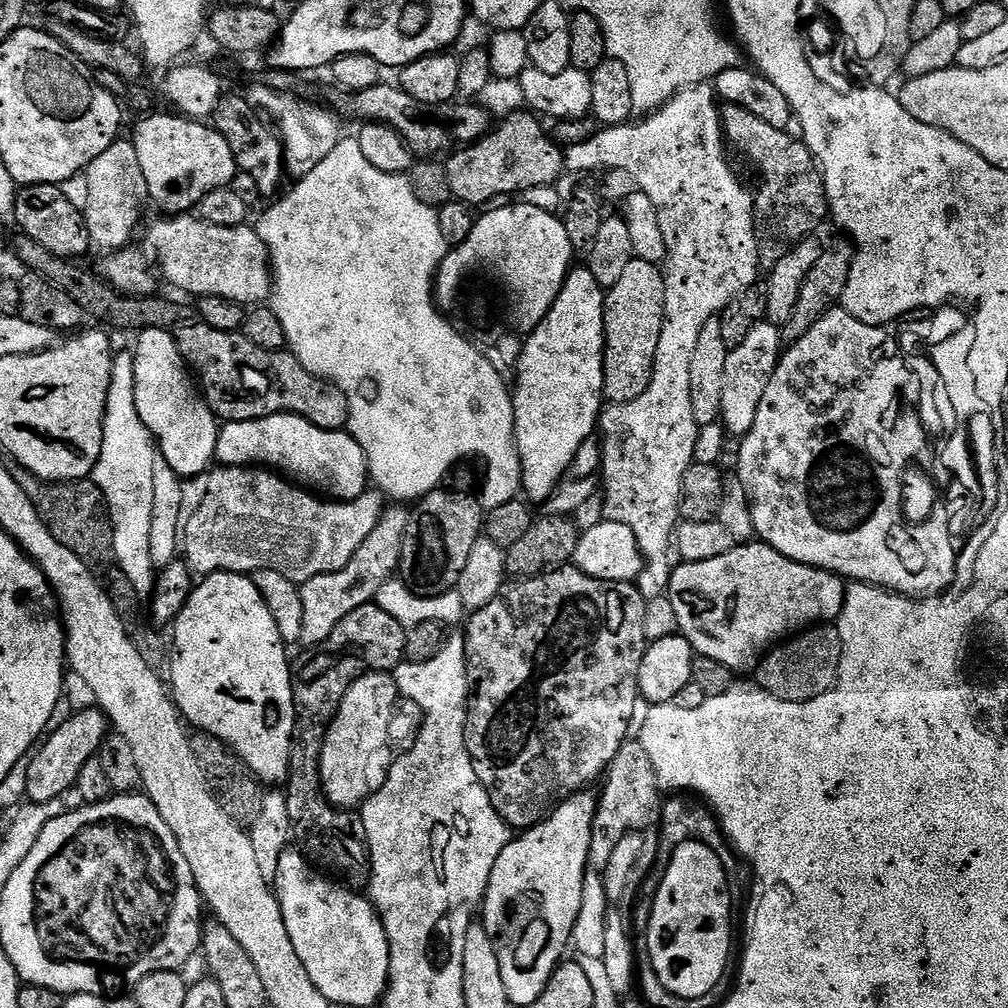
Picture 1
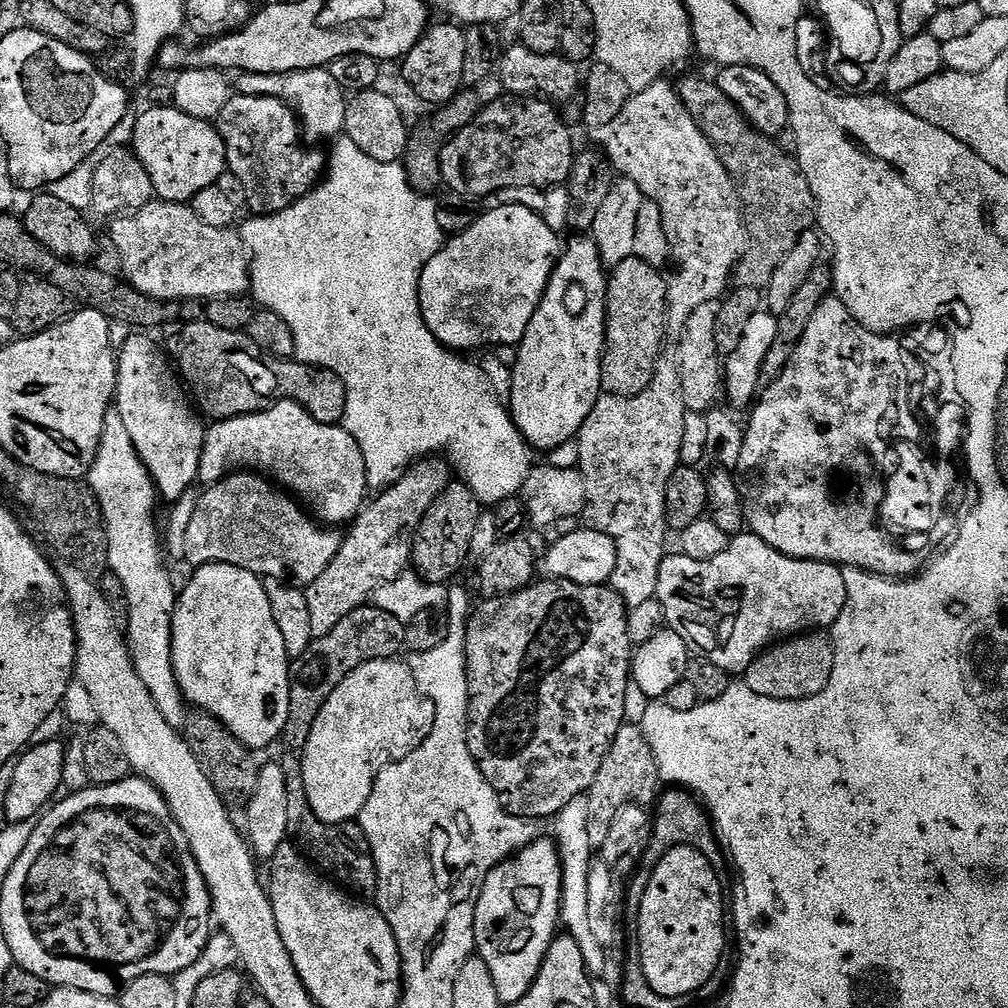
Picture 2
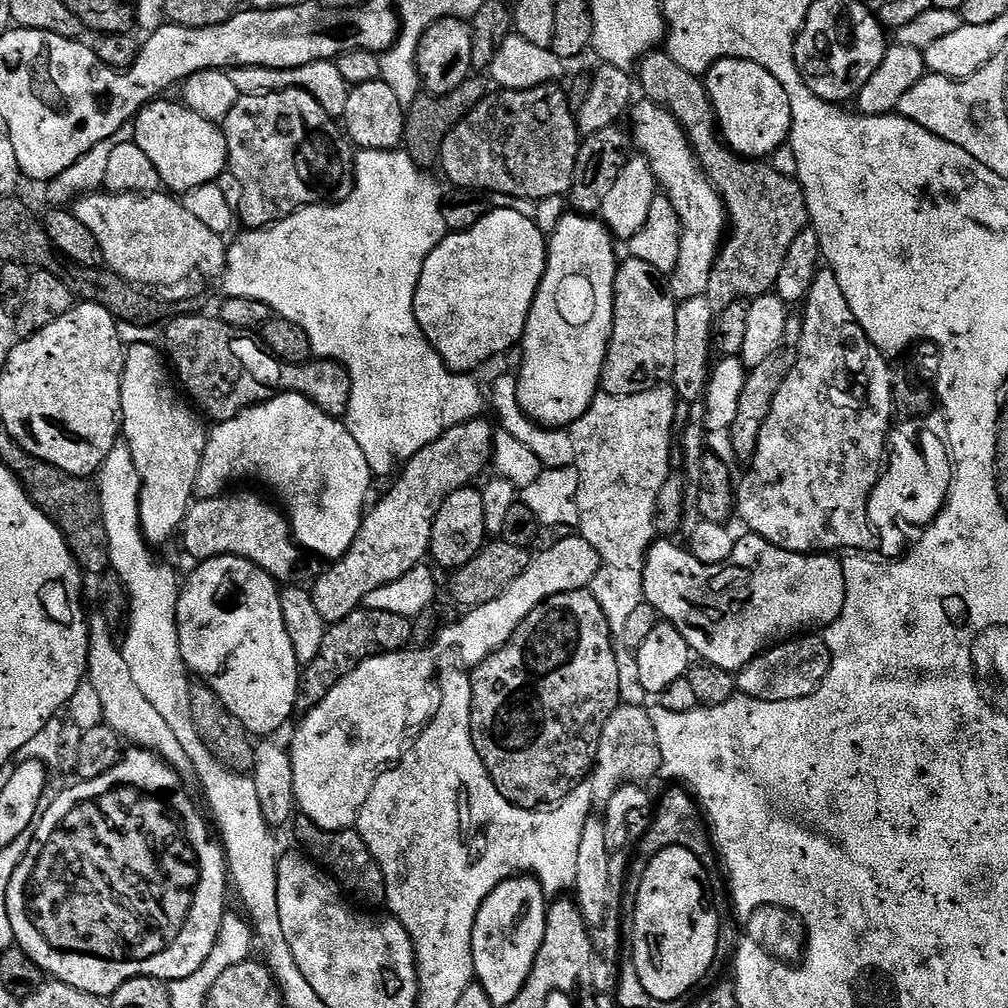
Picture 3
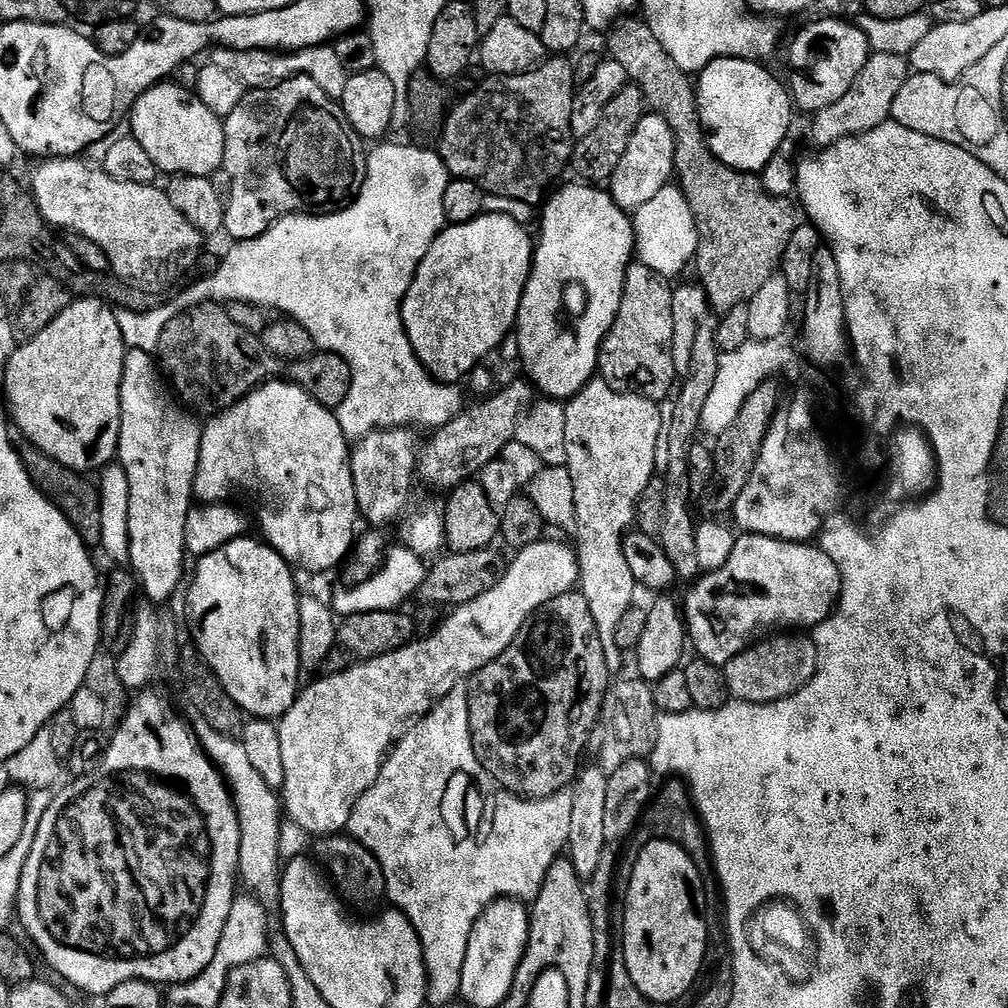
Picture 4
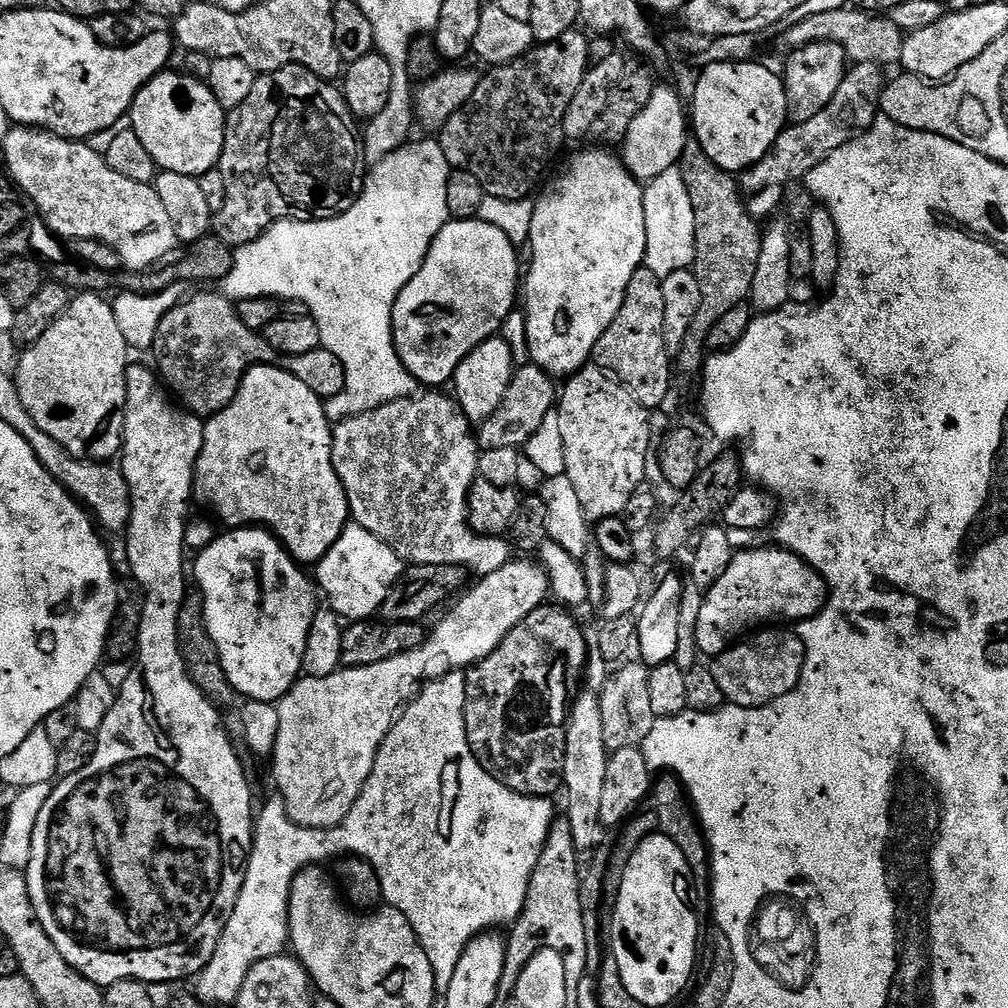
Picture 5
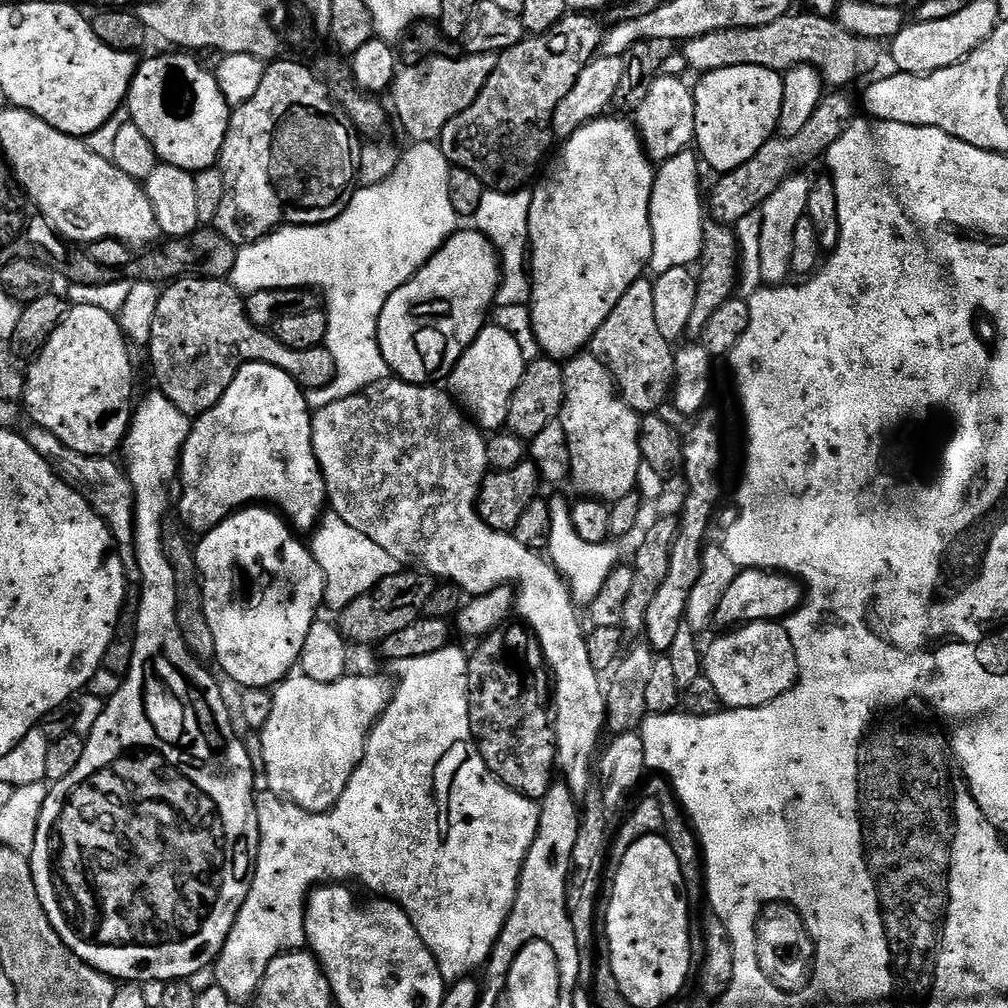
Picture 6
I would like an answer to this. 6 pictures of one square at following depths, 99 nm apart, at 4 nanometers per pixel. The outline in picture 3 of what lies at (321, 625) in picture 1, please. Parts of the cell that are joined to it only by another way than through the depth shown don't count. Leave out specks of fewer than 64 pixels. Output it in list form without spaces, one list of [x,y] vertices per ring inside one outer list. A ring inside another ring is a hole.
[[[485,418],[467,420],[442,434],[430,446],[422,446],[418,454],[414,454],[403,465],[404,473],[397,480],[396,485],[377,502],[365,511],[364,521],[360,523],[358,538],[346,550],[340,560],[335,561],[316,580],[316,585],[311,585],[310,591],[314,598],[314,606],[318,614],[322,614],[325,625],[331,626],[342,622],[351,612],[363,605],[364,600],[374,590],[402,578],[406,573],[415,568],[429,555],[432,546],[432,527],[434,518],[438,518],[438,510],[442,510],[442,502],[454,494],[454,490],[469,487],[484,472],[484,467],[492,464],[492,449],[494,447],[494,427]]]

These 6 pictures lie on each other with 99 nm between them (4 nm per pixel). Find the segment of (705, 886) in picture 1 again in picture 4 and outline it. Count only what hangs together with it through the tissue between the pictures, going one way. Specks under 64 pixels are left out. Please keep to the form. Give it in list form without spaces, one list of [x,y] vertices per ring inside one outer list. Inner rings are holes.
[[[652,838],[634,862],[634,874],[628,877],[629,888],[622,900],[625,910],[625,928],[622,947],[625,950],[626,970],[638,986],[638,990],[651,1000],[653,1005],[672,1004],[680,1000],[696,984],[704,968],[704,955],[708,952],[708,924],[696,905],[696,892],[700,888],[702,875],[682,846],[672,841]]]

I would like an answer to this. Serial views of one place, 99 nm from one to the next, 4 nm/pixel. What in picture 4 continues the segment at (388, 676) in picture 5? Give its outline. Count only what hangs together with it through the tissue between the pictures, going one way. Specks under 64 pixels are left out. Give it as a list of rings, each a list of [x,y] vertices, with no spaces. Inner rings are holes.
[[[551,538],[539,540],[534,546],[526,546],[519,549],[515,553],[516,556],[512,561],[507,561],[506,567],[501,571],[500,580],[490,590],[486,590],[486,594],[478,594],[478,598],[474,598],[474,602],[466,602],[465,604],[453,607],[452,612],[443,617],[442,623],[431,636],[427,638],[417,638],[404,648],[399,648],[396,652],[391,652],[385,656],[374,658],[365,664],[359,664],[353,668],[347,668],[345,672],[338,672],[329,675],[328,680],[320,680],[317,684],[312,684],[303,689],[297,695],[294,706],[290,706],[290,710],[285,716],[280,717],[278,727],[280,729],[280,741],[282,742],[282,770],[286,772],[284,779],[284,787],[282,789],[282,808],[286,813],[287,819],[299,826],[303,832],[311,834],[313,837],[335,836],[343,833],[348,827],[352,811],[356,808],[356,803],[366,794],[366,790],[370,790],[374,786],[374,782],[378,778],[378,774],[382,770],[388,753],[392,751],[397,740],[408,731],[409,727],[416,723],[421,716],[425,716],[435,704],[442,698],[446,698],[446,694],[450,694],[450,690],[454,690],[461,683],[460,676],[463,678],[471,678],[475,672],[482,666],[486,666],[494,658],[498,658],[498,654],[502,654],[506,650],[506,646],[510,646],[510,642],[514,642],[514,638],[518,634],[518,630],[522,630],[524,623],[528,621],[528,617],[532,616],[542,606],[546,606],[546,602],[550,602],[554,598],[558,598],[562,594],[573,591],[577,587],[580,562],[571,547],[568,548],[564,544],[555,544]]]

